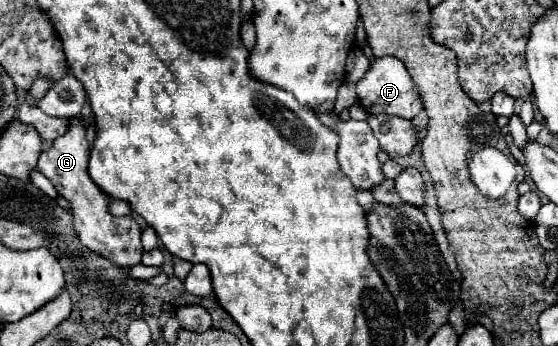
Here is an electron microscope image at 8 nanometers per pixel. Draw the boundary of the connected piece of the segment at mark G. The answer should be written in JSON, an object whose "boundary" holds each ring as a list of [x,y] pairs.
{"boundary":[[[73,119],[69,131],[59,139],[55,139],[47,151],[41,151],[37,169],[55,185],[57,193],[69,201],[81,243],[87,245],[93,253],[109,259],[111,263],[131,269],[133,265],[141,263],[143,255],[141,227],[131,217],[115,217],[109,213],[111,197],[105,195],[105,191],[101,191],[91,181],[91,177],[87,175],[87,163],[89,163],[89,143],[85,139],[85,127],[81,119]]]}

